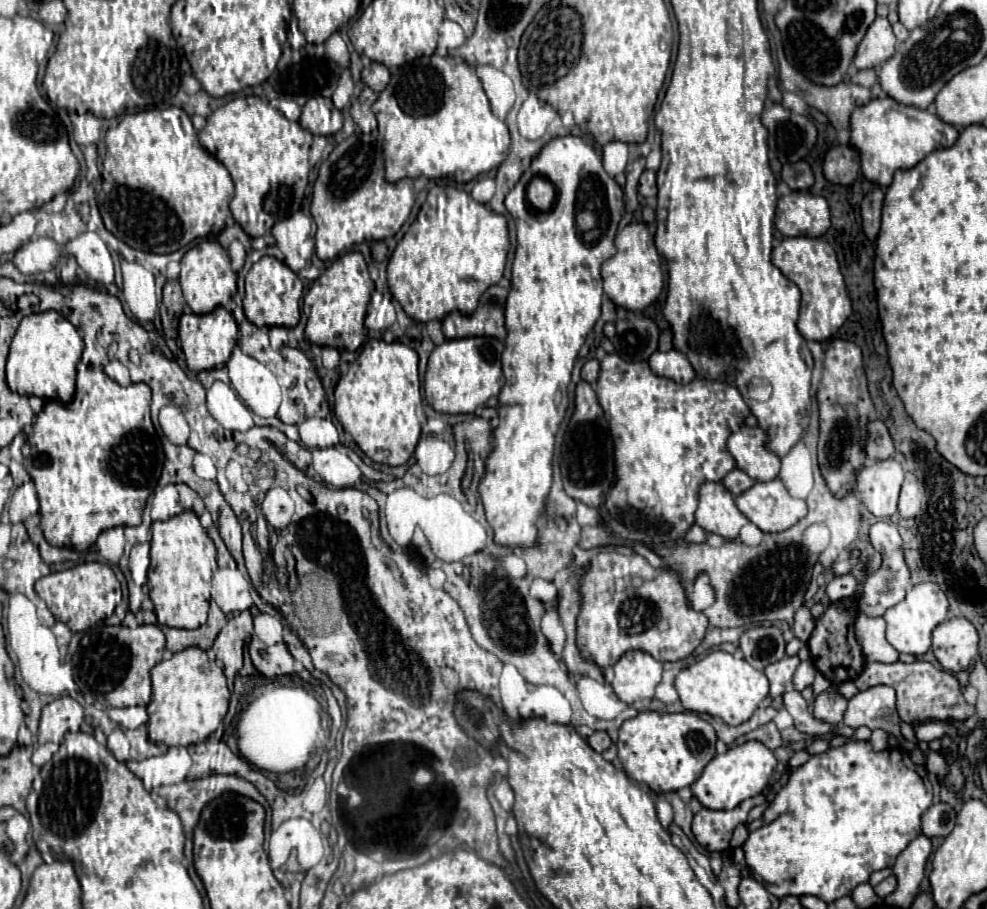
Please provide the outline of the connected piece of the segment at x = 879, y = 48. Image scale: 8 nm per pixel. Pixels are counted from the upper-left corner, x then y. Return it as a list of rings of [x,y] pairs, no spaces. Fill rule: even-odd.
[[[875,18],[875,22],[869,26],[865,38],[861,40],[853,64],[859,70],[877,68],[885,60],[889,60],[895,54],[895,36],[891,30],[891,24],[887,18]]]

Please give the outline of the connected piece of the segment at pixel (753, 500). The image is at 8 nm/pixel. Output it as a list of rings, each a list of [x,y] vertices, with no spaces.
[[[779,478],[755,482],[753,488],[735,498],[737,508],[763,532],[783,532],[807,514],[805,500],[793,498]]]

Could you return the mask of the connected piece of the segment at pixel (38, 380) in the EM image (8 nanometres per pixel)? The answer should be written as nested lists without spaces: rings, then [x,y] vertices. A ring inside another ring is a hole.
[[[55,310],[29,314],[21,320],[11,342],[5,368],[7,384],[17,394],[57,398],[67,404],[75,392],[75,372],[81,352],[83,340],[77,328],[65,316]]]

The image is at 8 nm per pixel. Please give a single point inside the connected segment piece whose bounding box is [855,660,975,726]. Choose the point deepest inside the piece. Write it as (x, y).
(924, 694)

